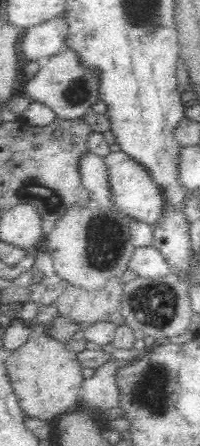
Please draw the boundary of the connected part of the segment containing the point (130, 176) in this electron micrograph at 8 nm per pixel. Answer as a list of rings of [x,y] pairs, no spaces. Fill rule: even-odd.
[[[125,151],[110,152],[104,157],[107,172],[109,173],[109,183],[113,189],[115,203],[119,205],[122,216],[131,215],[141,219],[141,221],[154,225],[161,218],[167,206],[167,195],[161,189],[161,185],[153,179],[153,173],[147,169],[147,166],[131,158]]]

